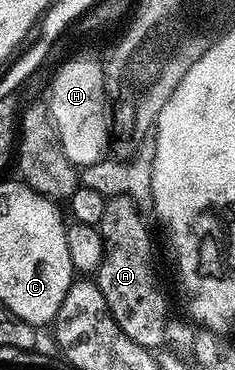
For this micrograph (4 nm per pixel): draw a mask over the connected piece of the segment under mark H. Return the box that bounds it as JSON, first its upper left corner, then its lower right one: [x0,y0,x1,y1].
[49,56,111,169]

